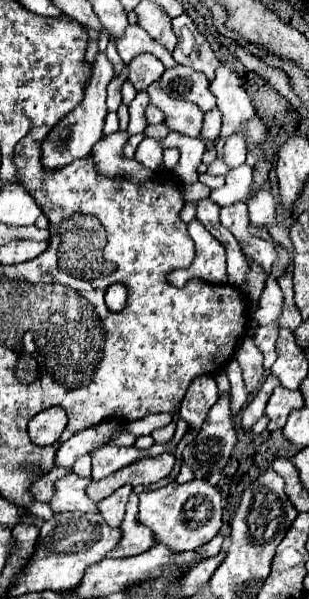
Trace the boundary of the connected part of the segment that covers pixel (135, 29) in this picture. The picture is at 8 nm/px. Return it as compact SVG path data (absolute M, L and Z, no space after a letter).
M129 25L125 31L125 37L121 37L117 41L117 53L119 57L129 63L133 57L137 57L139 53L153 53L155 57L161 59L161 63L171 69L177 65L177 61L171 57L171 51L165 51L165 47L161 47L161 43L157 43L155 39L149 39L149 33L141 27L141 25Z

